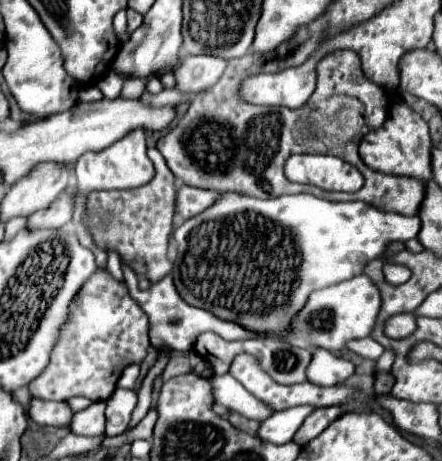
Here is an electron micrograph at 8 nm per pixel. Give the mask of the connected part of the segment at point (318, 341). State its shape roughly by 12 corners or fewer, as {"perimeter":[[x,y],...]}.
{"perimeter":[[365,276],[315,290],[287,338],[343,350],[373,332],[381,292]]}

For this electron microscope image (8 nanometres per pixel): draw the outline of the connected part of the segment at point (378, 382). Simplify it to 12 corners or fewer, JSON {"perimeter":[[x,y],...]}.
{"perimeter":[[390,372],[374,375],[374,392],[389,393],[395,382]]}

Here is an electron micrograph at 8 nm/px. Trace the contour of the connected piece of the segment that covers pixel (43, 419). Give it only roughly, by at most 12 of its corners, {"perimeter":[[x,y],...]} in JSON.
{"perimeter":[[31,398],[27,416],[39,426],[69,426],[65,402]]}

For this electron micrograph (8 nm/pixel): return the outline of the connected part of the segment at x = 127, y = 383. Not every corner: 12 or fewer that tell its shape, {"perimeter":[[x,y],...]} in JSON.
{"perimeter":[[128,366],[117,386],[134,389],[140,374],[140,366]]}

